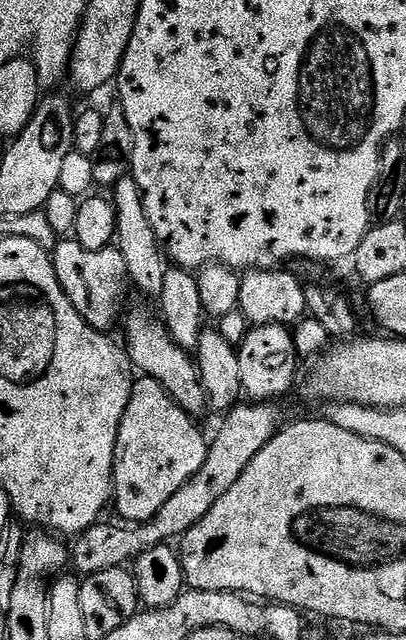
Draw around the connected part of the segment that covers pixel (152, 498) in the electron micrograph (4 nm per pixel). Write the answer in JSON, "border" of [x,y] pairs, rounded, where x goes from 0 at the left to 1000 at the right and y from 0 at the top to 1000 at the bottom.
{"border":[[[350,589],[333,597],[315,639],[305,639],[305,652],[296,658],[281,703],[276,786],[283,794],[291,791],[291,798],[313,811],[313,819],[342,820],[379,811],[424,773],[502,727],[512,686],[498,681],[495,670],[478,661],[485,661],[480,650],[443,639],[443,633],[387,595]]]}

